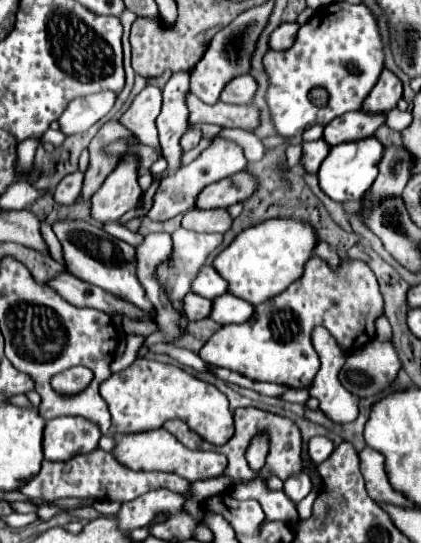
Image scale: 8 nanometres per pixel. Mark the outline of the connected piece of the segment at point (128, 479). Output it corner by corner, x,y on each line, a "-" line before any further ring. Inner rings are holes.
95,449
85,455
75,455
69,461
43,461
39,475
25,483
19,491
29,499
55,501
61,497
95,497
95,499
111,499
111,501
131,501
153,489
169,489
175,493
185,493
189,489
189,481
181,479
173,473
163,471
129,471
125,465
117,463
111,453
103,449

